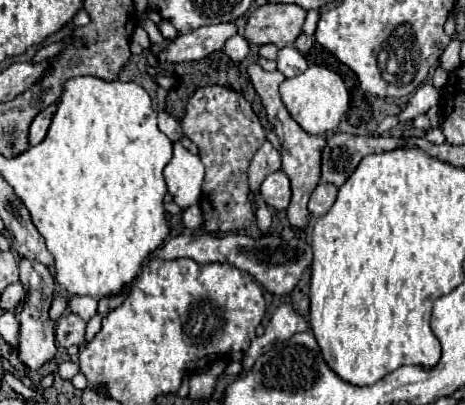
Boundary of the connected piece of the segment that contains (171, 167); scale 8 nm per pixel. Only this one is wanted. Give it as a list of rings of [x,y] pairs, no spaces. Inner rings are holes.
[[[181,142],[173,144],[173,158],[165,168],[165,182],[173,202],[179,208],[189,208],[199,204],[201,182],[203,182],[203,162],[199,156],[187,152]]]

